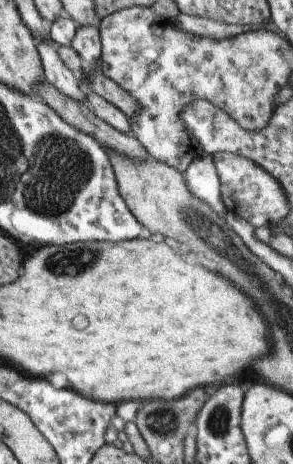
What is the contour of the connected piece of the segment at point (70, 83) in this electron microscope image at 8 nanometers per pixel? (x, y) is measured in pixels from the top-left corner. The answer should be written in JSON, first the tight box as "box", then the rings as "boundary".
{"box":[33,38,86,104],"boundary":[[[33,38],[36,42],[36,49],[40,58],[40,65],[42,68],[42,78],[49,84],[53,85],[59,92],[66,94],[67,96],[73,97],[73,100],[79,101],[80,103],[86,104],[85,92],[81,90],[76,78],[76,74],[72,73],[64,64],[61,62],[59,55],[57,54],[57,44],[53,39],[37,39]]]}

